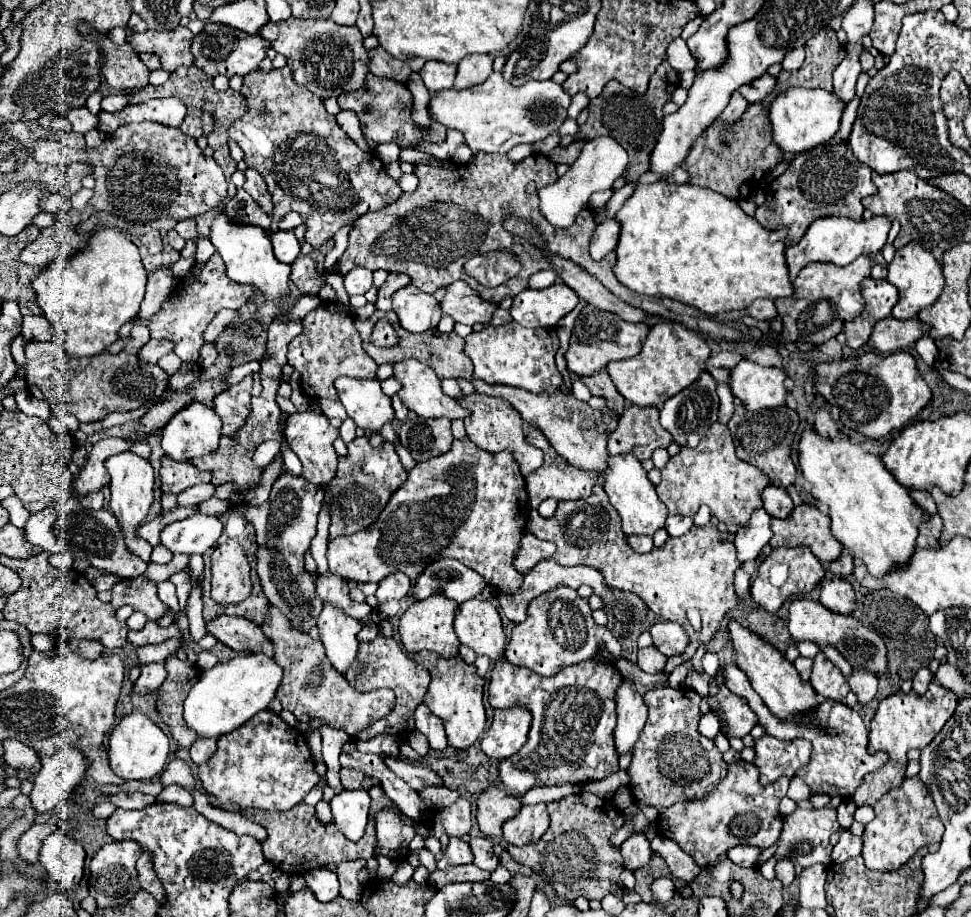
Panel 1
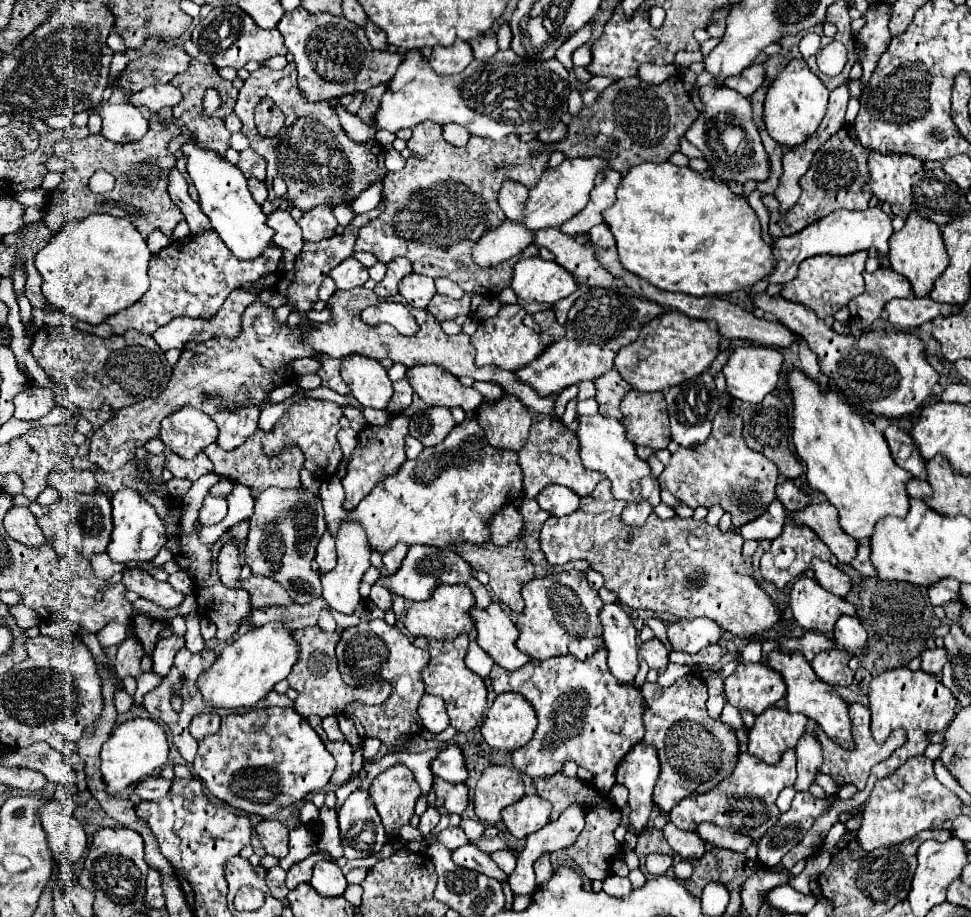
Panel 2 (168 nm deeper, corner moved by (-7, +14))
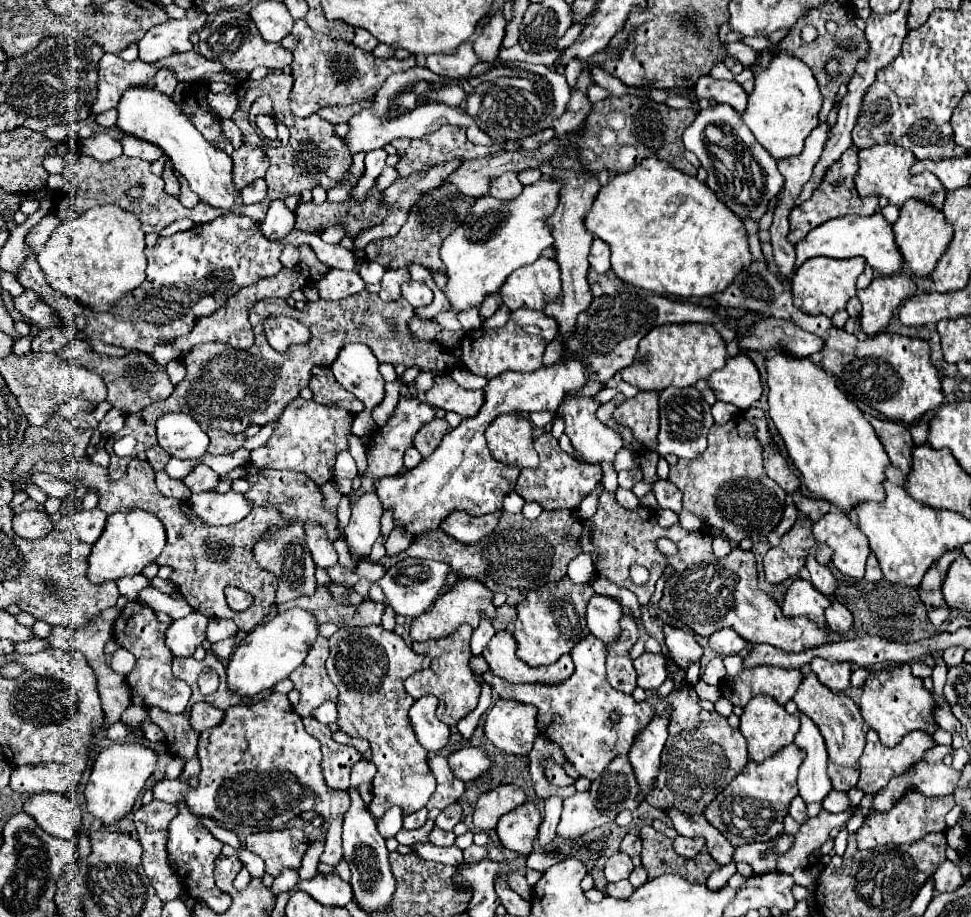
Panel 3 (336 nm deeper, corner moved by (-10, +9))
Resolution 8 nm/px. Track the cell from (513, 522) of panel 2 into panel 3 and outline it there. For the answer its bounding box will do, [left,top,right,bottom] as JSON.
[443,512,501,544]

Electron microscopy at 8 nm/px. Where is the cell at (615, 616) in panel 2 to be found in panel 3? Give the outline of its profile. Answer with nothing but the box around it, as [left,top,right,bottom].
[587,594,623,644]

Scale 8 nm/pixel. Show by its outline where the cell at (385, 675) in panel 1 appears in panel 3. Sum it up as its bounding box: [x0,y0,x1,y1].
[325,626,435,818]

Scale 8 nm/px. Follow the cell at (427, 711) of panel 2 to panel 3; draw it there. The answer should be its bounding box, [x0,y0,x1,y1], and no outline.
[409,696,449,752]

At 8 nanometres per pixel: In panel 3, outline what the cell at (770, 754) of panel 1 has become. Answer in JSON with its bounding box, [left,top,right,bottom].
[739,694,799,762]

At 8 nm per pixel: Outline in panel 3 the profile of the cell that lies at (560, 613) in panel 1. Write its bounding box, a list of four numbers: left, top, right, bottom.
[513,576,595,666]

